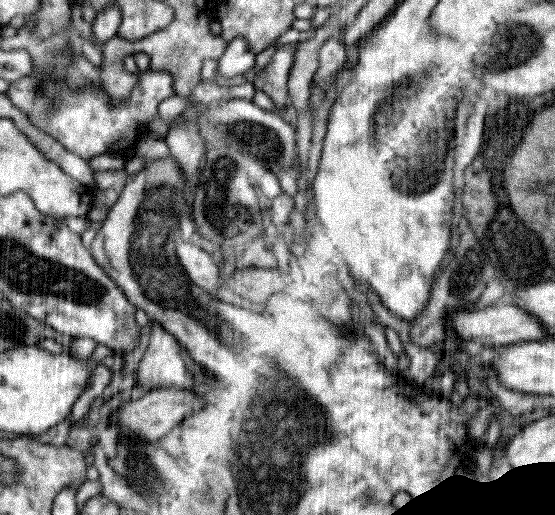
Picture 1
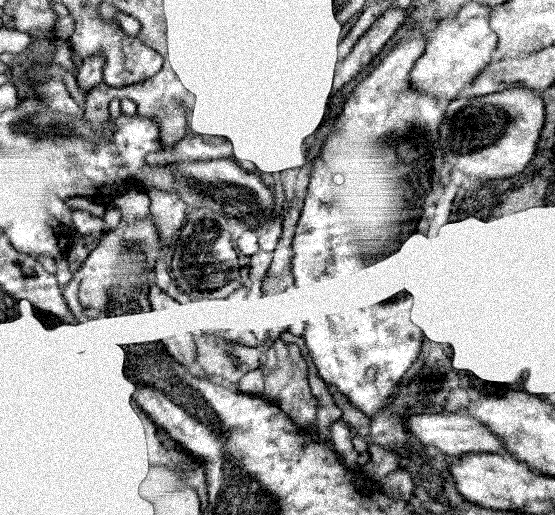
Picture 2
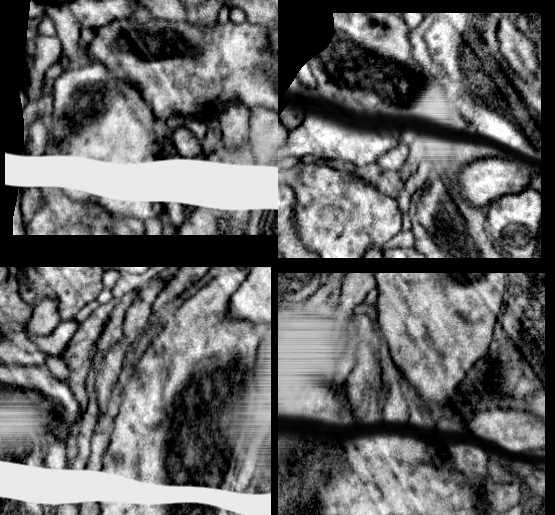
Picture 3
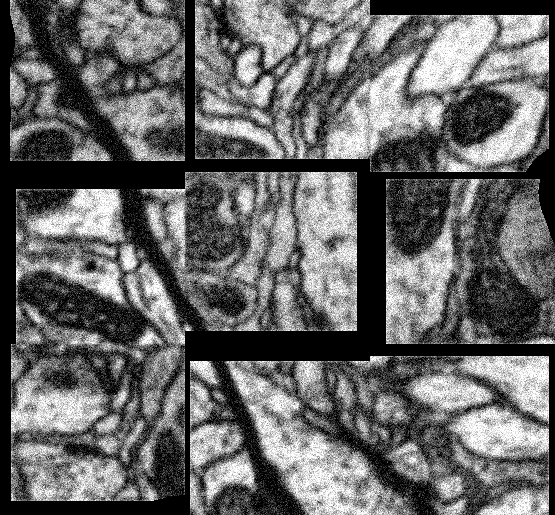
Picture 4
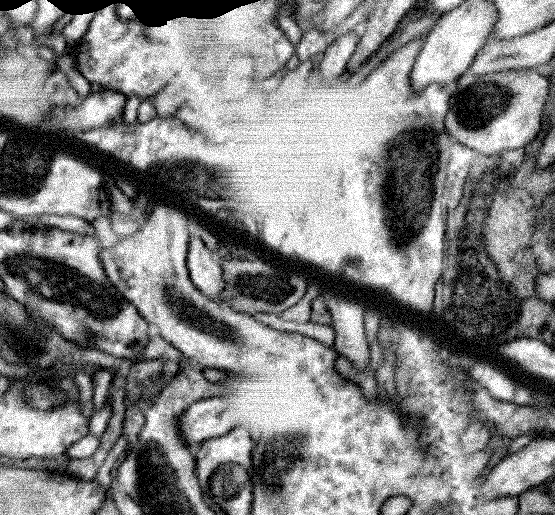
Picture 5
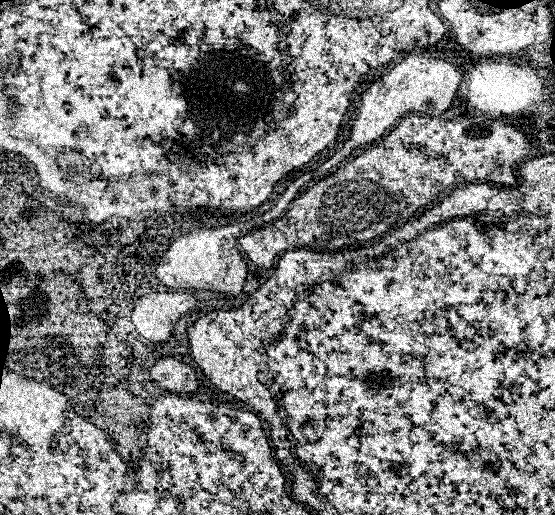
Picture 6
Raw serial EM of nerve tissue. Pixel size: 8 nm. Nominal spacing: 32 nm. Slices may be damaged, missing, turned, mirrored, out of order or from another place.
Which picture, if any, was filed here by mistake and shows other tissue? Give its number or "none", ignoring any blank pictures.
6

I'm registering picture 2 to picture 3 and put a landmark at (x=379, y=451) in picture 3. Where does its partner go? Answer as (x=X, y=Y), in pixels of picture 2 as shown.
(x=304, y=493)

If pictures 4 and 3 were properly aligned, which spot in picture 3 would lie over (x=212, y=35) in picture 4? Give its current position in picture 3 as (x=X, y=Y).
(x=11, y=282)

